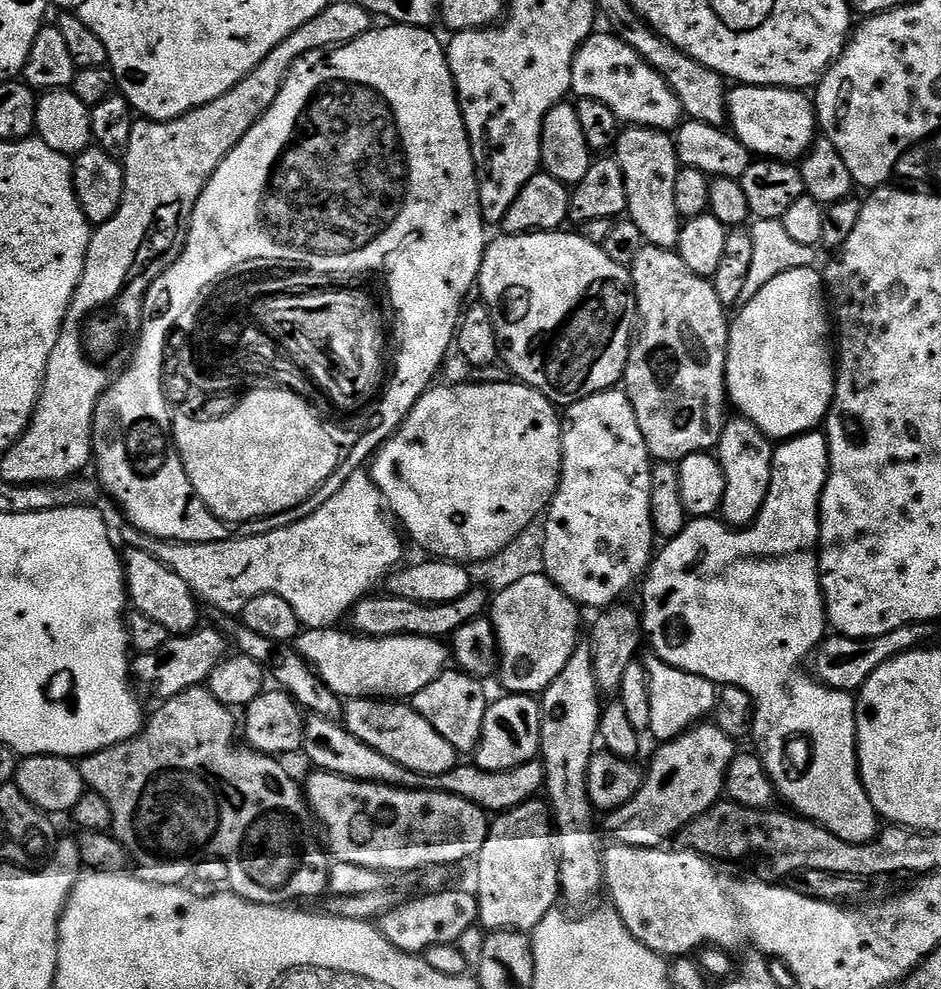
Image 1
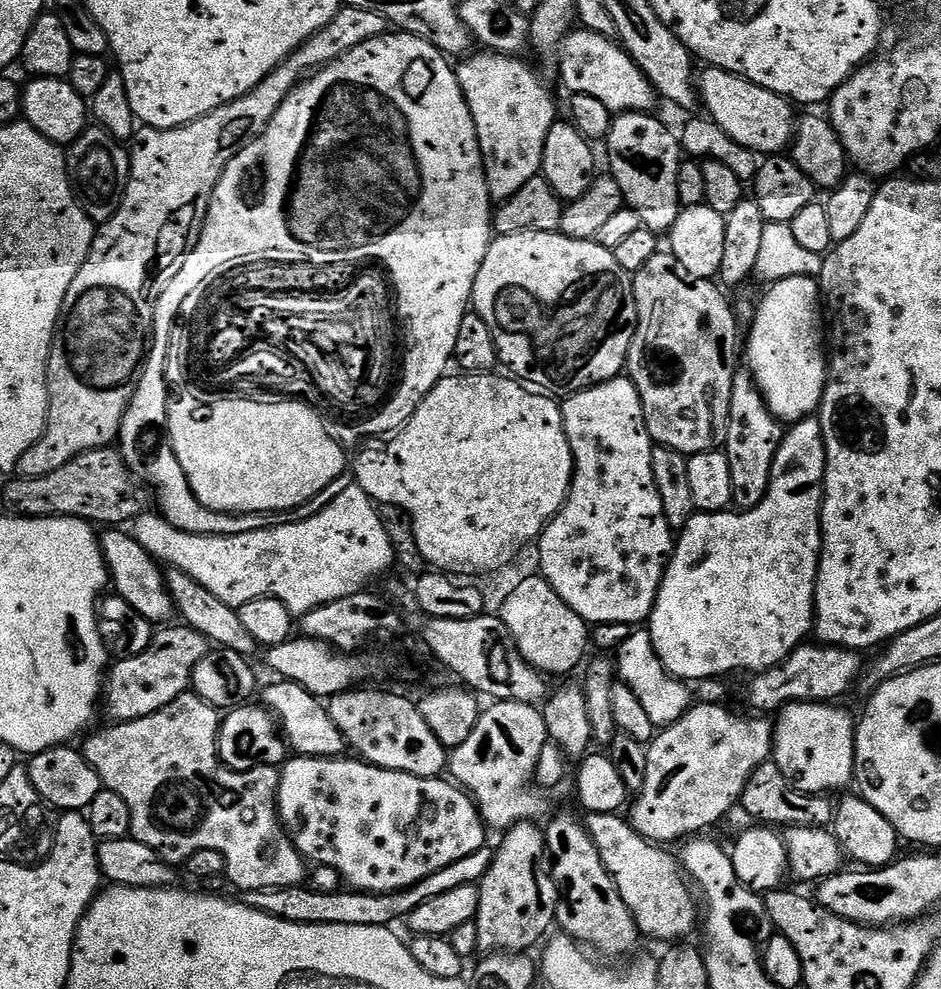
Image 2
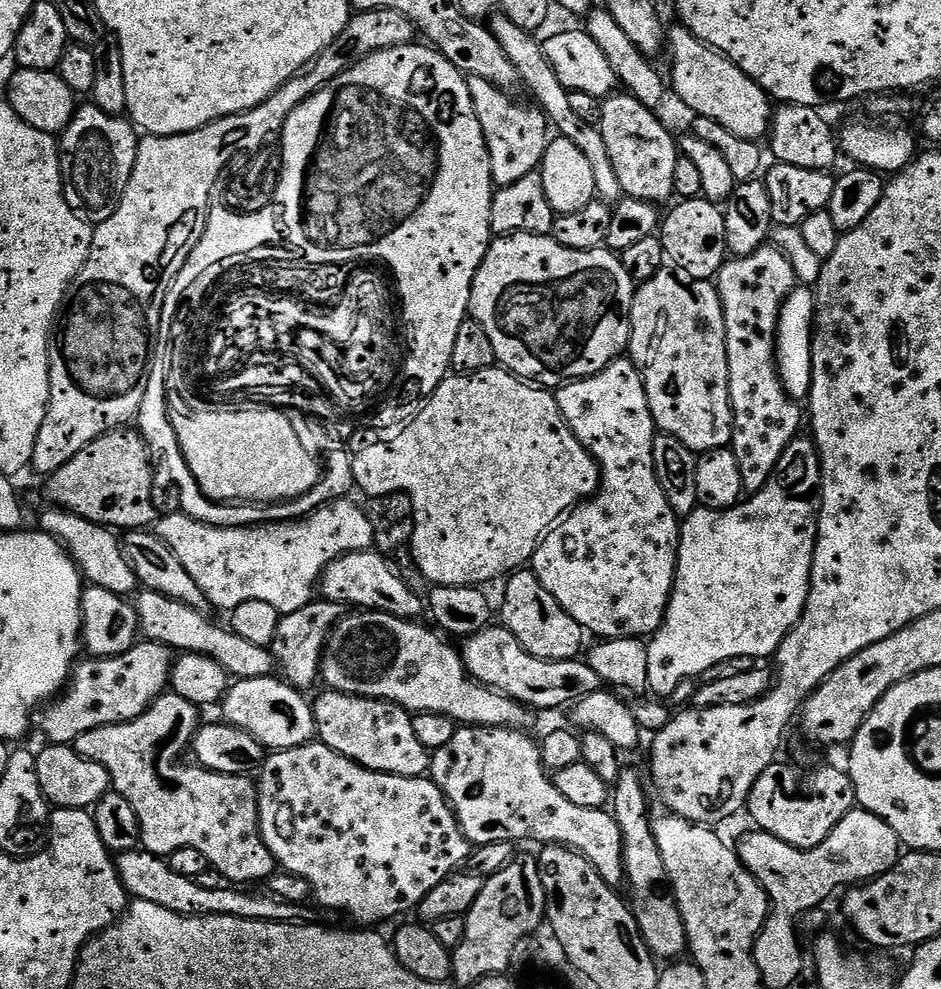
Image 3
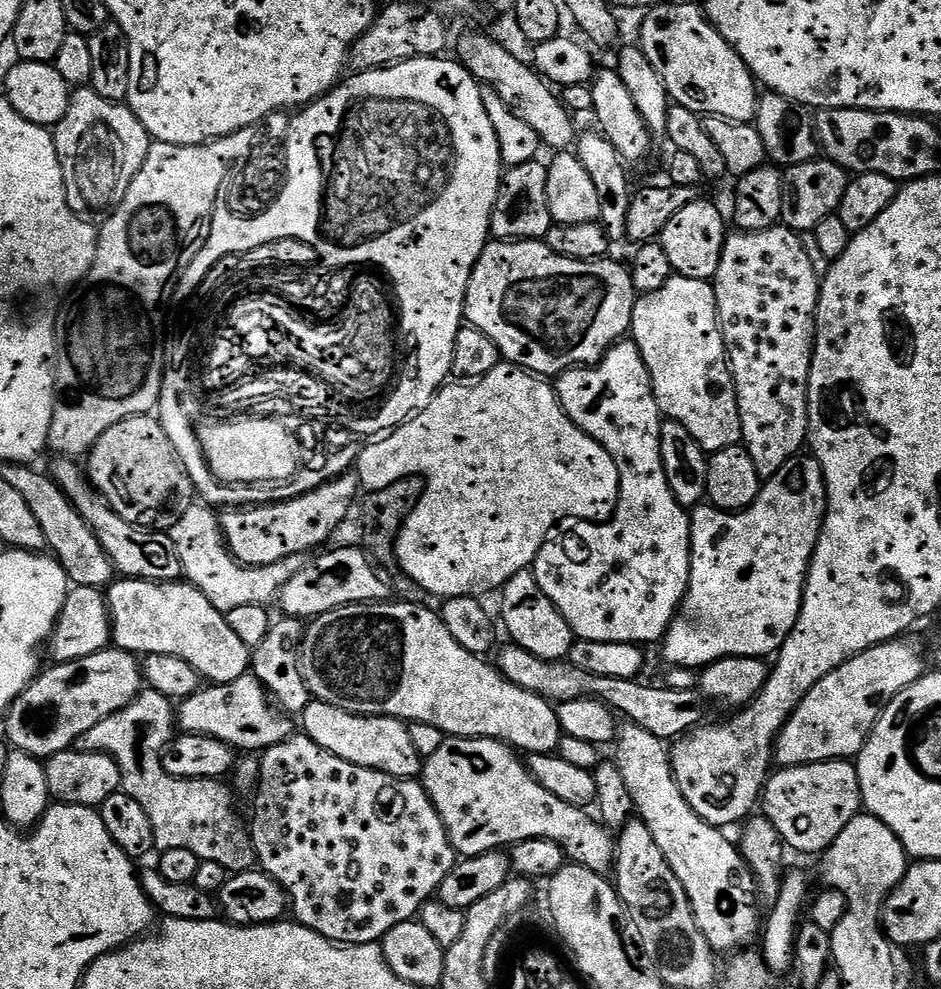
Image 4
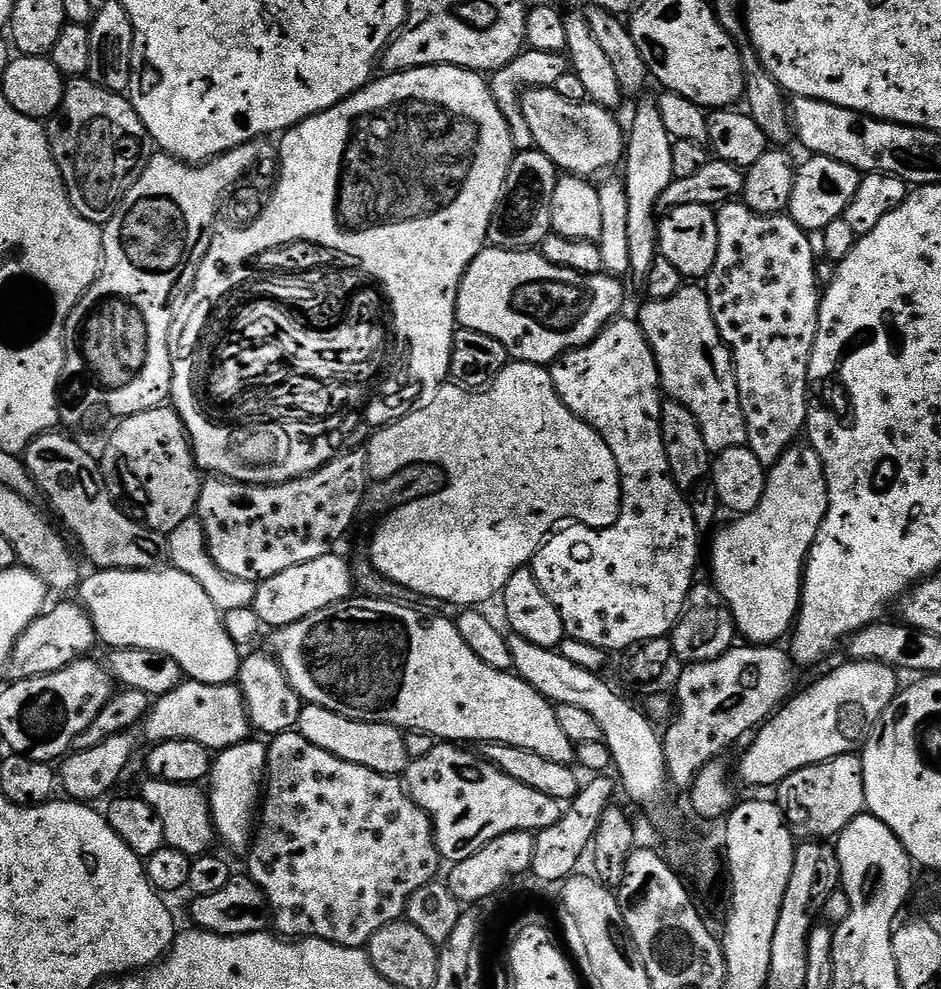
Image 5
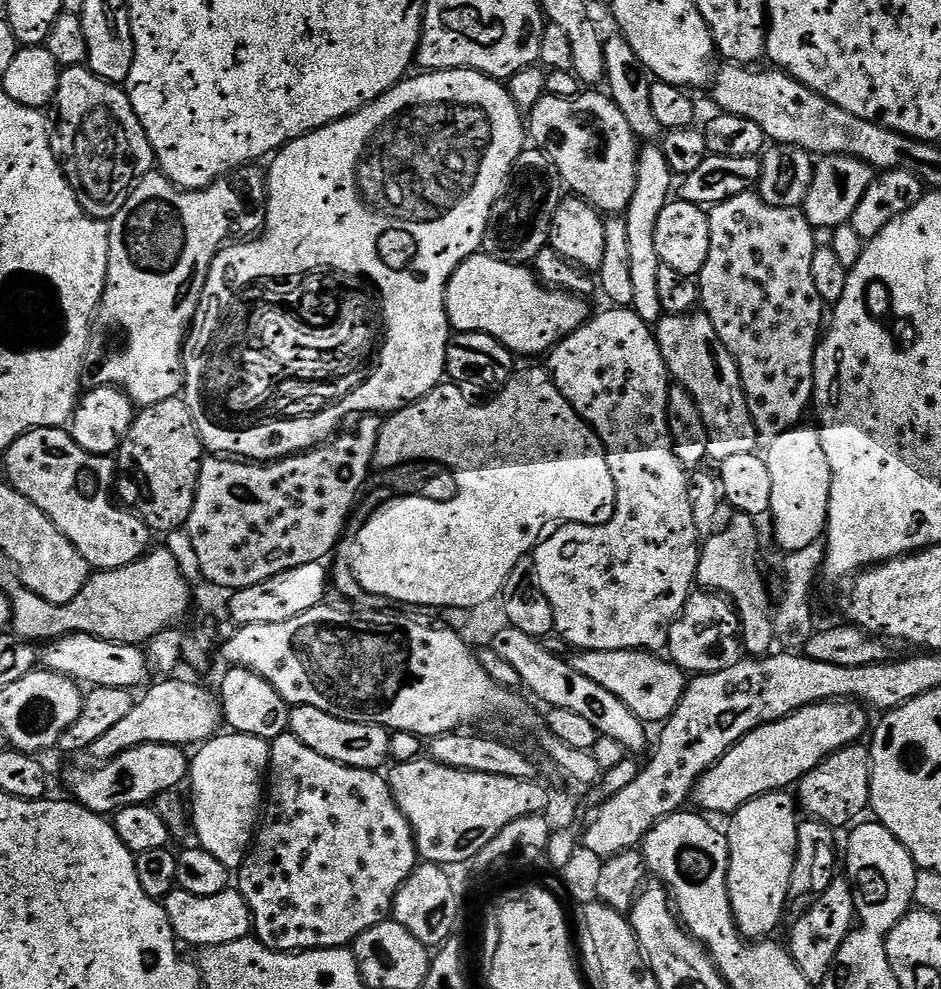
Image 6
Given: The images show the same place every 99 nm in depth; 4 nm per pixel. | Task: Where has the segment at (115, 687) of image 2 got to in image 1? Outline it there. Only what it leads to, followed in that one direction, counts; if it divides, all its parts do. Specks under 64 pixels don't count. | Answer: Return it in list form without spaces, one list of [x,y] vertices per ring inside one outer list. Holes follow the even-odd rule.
[[[197,627],[185,636],[172,636],[160,647],[145,656],[137,655],[131,661],[132,675],[137,685],[145,684],[160,698],[177,696],[191,688],[201,687],[210,678],[210,674],[230,652],[230,640],[216,628]]]

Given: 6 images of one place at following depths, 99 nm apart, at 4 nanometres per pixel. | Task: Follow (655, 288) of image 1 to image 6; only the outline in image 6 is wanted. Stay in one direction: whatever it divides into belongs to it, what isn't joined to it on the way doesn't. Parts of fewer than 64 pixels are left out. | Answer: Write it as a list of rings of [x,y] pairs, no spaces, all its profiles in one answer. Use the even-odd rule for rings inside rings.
[[[693,310],[673,316],[664,314],[661,315],[659,322],[654,325],[654,331],[664,364],[668,368],[669,377],[693,396],[698,410],[701,411],[702,420],[709,434],[707,459],[719,462],[726,458],[734,458],[734,454],[756,452],[758,437],[754,422],[750,418],[746,394],[740,381],[740,371],[730,354],[730,350],[726,350],[726,346],[718,338],[718,334],[714,330],[714,322],[710,322],[710,318],[703,310]]]

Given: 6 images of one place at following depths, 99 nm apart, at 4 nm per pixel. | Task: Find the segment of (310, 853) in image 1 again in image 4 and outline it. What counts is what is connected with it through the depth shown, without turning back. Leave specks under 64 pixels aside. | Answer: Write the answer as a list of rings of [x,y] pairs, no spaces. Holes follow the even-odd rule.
[[[145,687],[122,710],[110,714],[98,726],[86,730],[76,739],[74,745],[77,752],[104,752],[114,762],[120,771],[122,790],[142,810],[146,810],[150,818],[150,826],[154,828],[154,845],[160,852],[166,850],[194,850],[199,860],[218,862],[218,866],[228,869],[229,873],[247,872],[256,864],[256,851],[252,848],[252,837],[249,829],[240,821],[236,813],[236,804],[232,801],[232,792],[220,780],[183,780],[174,778],[164,769],[162,753],[174,739],[178,728],[178,712],[173,701],[167,700],[154,689]]]

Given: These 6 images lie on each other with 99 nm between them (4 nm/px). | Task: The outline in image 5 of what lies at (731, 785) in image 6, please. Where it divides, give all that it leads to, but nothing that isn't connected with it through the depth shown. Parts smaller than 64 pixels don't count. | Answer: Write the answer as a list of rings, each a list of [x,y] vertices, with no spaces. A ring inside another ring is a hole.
[[[848,660],[843,663],[822,677],[817,684],[810,685],[801,696],[793,695],[760,725],[758,731],[751,737],[752,745],[745,750],[744,757],[740,760],[740,776],[750,787],[775,789],[792,772],[839,756],[859,753],[868,743],[869,736],[876,728],[877,720],[882,718],[882,714],[896,696],[898,672],[897,669],[878,662]]]

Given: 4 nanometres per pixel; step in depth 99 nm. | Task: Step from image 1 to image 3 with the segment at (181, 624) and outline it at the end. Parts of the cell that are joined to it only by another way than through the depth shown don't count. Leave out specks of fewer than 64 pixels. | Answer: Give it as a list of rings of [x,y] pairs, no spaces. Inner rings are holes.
[[[48,506],[45,509],[40,516],[39,531],[54,537],[71,554],[73,562],[89,585],[110,590],[125,598],[131,597],[137,591],[136,572],[124,554],[121,537],[113,529],[107,528],[104,524],[84,520],[78,514],[67,512],[64,508]]]

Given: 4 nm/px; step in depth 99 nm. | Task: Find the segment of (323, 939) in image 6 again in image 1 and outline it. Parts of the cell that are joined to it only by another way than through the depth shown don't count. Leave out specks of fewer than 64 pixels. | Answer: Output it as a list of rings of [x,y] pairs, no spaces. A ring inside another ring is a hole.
[[[309,771],[302,791],[315,823],[324,827],[323,843],[336,860],[354,862],[354,866],[370,866],[383,872],[416,872],[419,868],[436,868],[439,864],[460,864],[479,856],[488,837],[489,817],[484,809],[454,794],[427,792],[421,788],[402,788],[390,784],[371,784],[351,780],[333,772]]]

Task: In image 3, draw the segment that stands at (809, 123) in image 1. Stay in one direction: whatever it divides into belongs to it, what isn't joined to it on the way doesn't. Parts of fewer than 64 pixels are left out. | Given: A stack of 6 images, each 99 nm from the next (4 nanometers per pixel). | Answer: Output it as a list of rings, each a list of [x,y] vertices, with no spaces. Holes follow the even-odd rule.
[[[676,26],[676,29],[669,31],[666,36],[667,43],[672,48],[672,80],[670,76],[670,88],[676,91],[676,96],[696,116],[714,118],[714,122],[722,122],[730,134],[738,134],[738,138],[746,138],[757,142],[763,141],[769,135],[774,115],[774,104],[767,92],[757,86],[734,61],[729,60],[720,52],[716,52],[704,44],[698,37],[692,35],[689,28]]]

